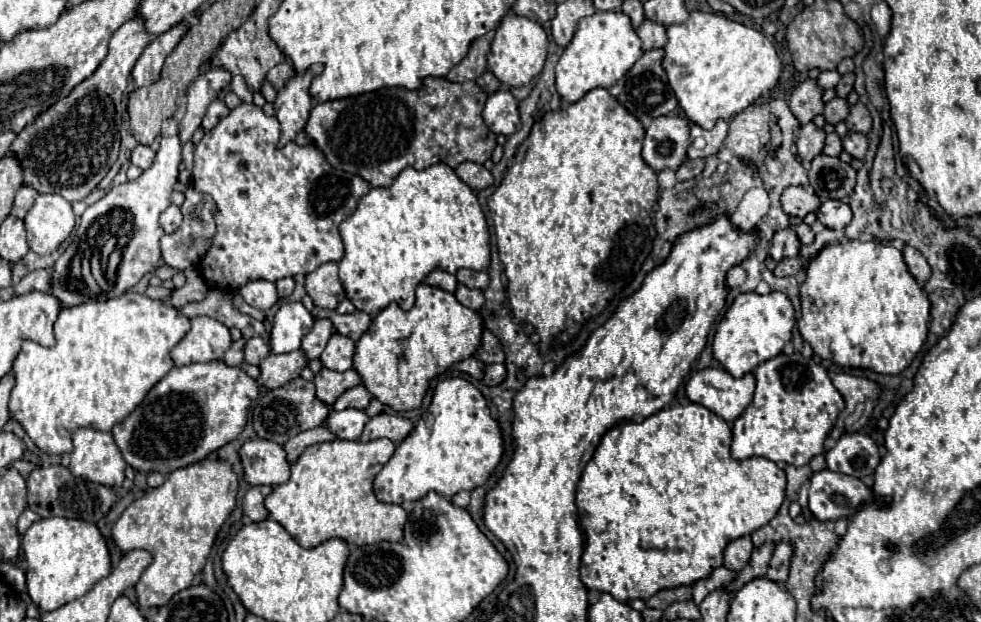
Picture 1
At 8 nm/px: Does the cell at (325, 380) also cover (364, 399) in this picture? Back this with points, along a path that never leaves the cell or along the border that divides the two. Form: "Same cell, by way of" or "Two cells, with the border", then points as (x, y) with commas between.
Two cells, with the border (331, 406), (344, 391), (362, 384)

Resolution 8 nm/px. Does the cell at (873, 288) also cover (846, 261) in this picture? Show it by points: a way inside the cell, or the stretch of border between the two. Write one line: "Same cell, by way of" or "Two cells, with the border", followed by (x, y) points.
Same cell, by way of (858, 276)

